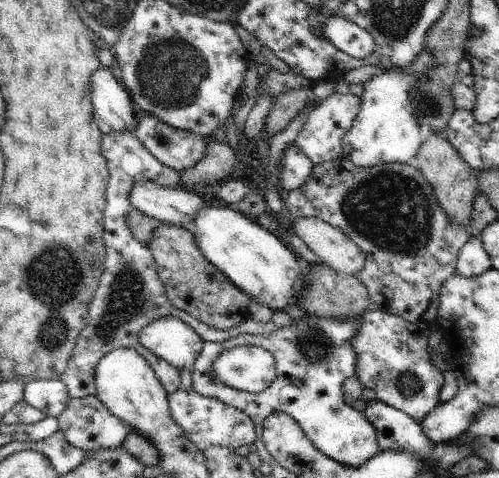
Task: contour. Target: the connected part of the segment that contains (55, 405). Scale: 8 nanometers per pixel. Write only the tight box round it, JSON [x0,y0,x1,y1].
[23,379,71,418]

